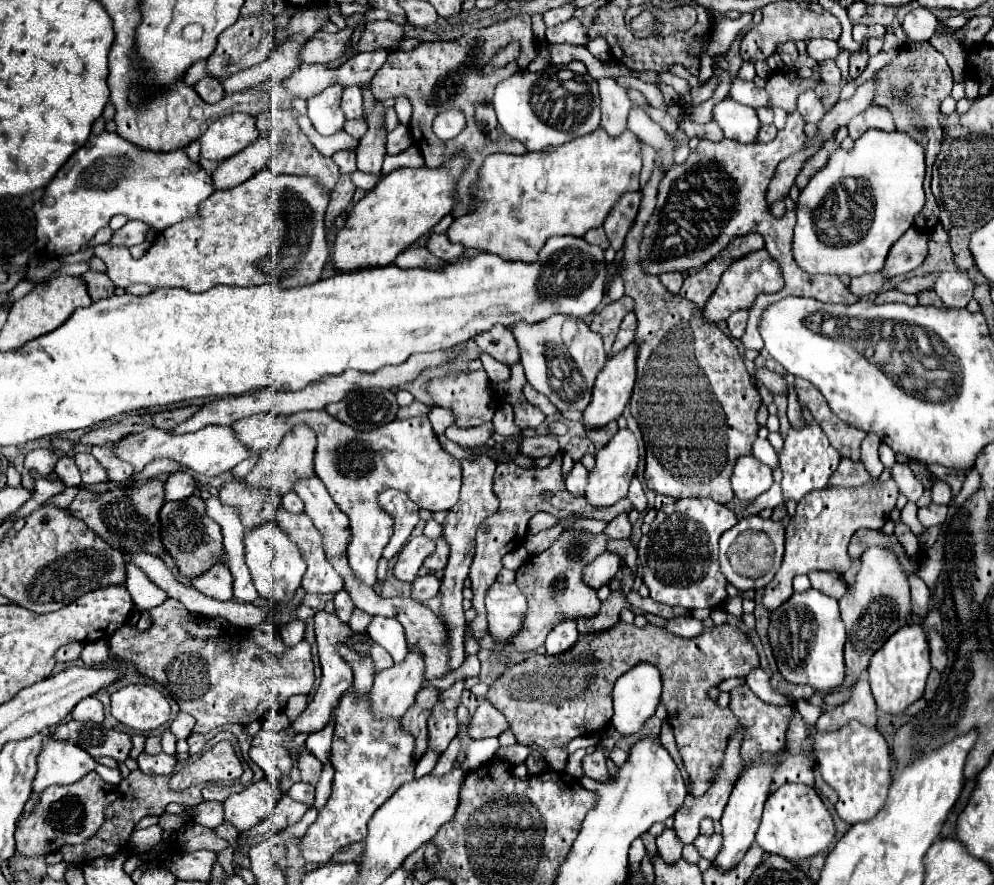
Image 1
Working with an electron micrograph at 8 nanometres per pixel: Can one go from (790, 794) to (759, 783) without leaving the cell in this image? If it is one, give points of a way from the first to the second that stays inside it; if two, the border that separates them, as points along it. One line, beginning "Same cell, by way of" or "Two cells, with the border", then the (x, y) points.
Two cells, with the border (755, 843), (756, 832), (758, 831), (763, 816), (763, 809), (765, 808), (767, 798)

